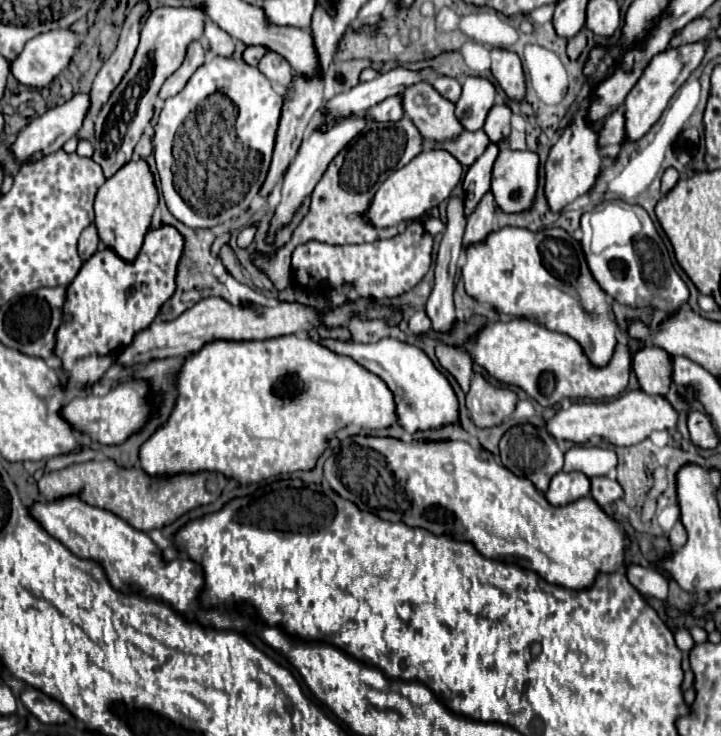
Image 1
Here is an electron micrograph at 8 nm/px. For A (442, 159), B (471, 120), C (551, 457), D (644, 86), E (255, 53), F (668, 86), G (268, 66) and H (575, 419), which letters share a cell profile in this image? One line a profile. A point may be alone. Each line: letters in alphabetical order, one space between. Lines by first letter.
A
B
C
D F
E
G
H

